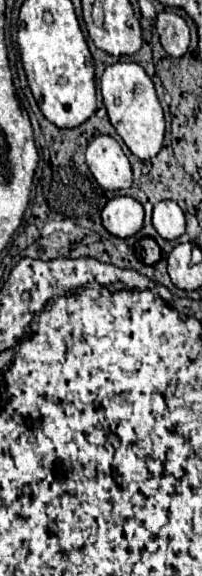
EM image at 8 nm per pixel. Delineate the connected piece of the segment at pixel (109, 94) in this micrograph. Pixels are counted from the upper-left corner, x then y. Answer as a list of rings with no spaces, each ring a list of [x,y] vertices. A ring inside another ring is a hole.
[[[117,61],[109,65],[101,77],[101,93],[111,125],[117,129],[131,153],[143,161],[153,159],[163,145],[165,121],[163,109],[155,95],[155,87],[145,69],[133,61]]]

